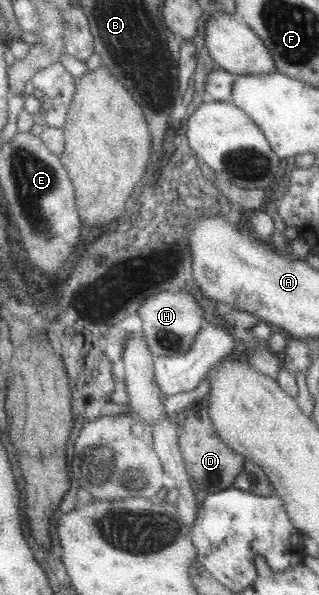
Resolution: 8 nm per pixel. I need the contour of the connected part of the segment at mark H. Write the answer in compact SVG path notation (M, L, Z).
M162 291L153 295L142 304L139 316L142 319L142 332L145 340L155 356L172 357L187 354L196 343L197 335L206 321L204 309L194 300L192 294L187 292Z

